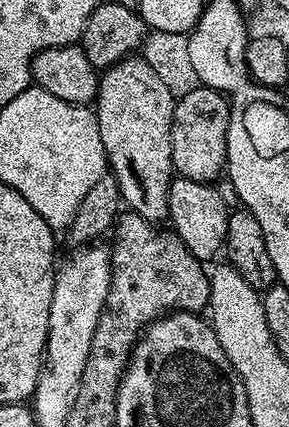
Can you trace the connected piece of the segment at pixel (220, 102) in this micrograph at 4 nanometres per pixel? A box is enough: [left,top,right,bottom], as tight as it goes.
[171,85,229,183]

